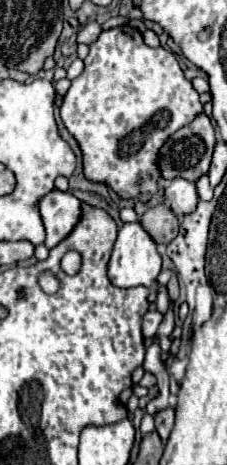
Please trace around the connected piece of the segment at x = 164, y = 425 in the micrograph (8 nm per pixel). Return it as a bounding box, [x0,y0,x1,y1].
[155,408,175,440]

